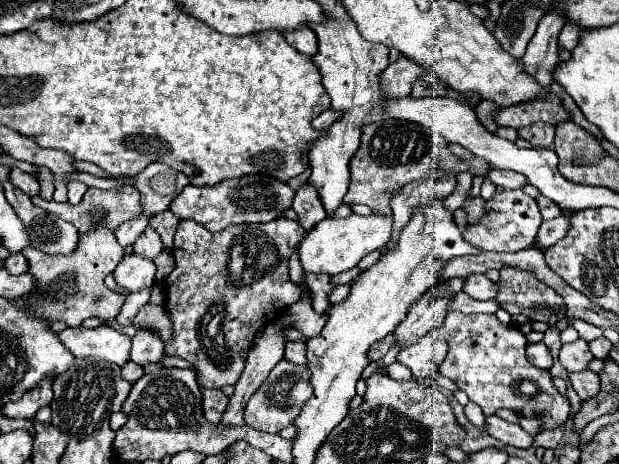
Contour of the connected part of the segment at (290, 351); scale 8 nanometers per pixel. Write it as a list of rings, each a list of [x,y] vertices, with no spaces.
[[[289,341],[289,343],[285,345],[285,359],[287,359],[287,361],[291,361],[291,363],[305,365],[305,363],[307,363],[305,353],[307,353],[305,343],[293,343],[293,341]]]

